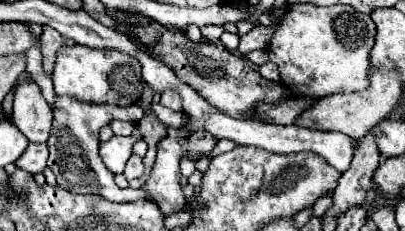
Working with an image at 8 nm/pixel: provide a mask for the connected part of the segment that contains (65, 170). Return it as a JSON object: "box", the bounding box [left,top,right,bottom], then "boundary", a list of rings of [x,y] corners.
{"box":[48,97,146,201],"boundary":[[[56,97],[54,109],[54,125],[48,139],[48,167],[54,171],[58,185],[74,193],[94,193],[102,195],[108,201],[136,201],[146,199],[142,189],[120,189],[114,183],[114,175],[106,169],[102,159],[98,157],[98,131],[102,125],[120,119],[128,123],[138,123],[142,119],[142,109],[138,105],[118,107],[118,105],[96,105],[96,103],[82,103],[68,97]]]}

